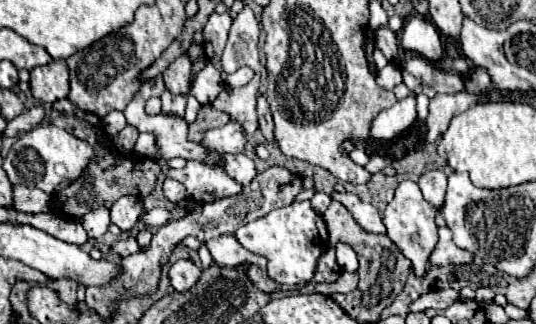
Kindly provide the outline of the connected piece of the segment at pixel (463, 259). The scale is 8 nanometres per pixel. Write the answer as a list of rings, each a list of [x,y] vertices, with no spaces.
[[[442,227],[438,229],[440,233],[440,239],[438,239],[438,245],[436,249],[432,251],[432,257],[430,257],[430,265],[448,265],[448,263],[454,263],[454,265],[468,265],[468,263],[478,263],[482,265],[484,261],[480,257],[476,257],[474,253],[470,251],[464,251],[464,249],[458,249],[452,241],[452,231],[448,227]]]

